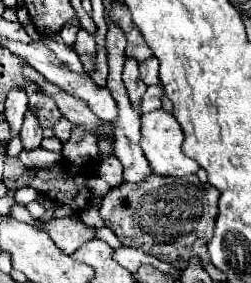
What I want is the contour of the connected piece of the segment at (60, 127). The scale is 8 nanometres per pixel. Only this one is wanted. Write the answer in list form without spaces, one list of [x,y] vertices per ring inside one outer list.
[[[61,117],[61,119],[55,123],[55,127],[53,127],[53,133],[55,133],[55,137],[57,137],[57,139],[61,139],[61,141],[67,141],[67,139],[69,139],[69,135],[71,135],[71,129],[73,129],[73,123],[71,123],[69,119]]]

